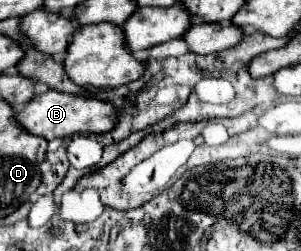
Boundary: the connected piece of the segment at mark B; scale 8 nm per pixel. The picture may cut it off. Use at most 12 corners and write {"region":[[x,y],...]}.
{"region":[[60,91],[36,95],[18,123],[48,141],[108,133],[108,101]]}

